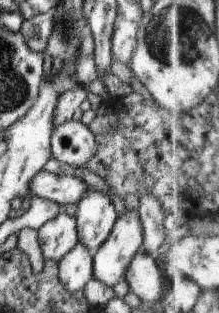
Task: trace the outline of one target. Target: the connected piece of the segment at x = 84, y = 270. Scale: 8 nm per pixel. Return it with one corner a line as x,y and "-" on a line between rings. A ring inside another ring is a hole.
80,242
57,262
57,278
70,294
83,290
93,276
92,254

